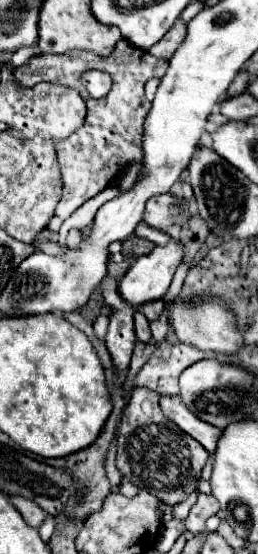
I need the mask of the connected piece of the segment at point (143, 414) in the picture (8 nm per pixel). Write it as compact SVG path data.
M135 388L129 406L123 412L115 456L115 464L127 480L145 488L165 504L179 504L197 488L197 480L207 458L209 452L201 448L197 440L181 432L177 424L163 416L157 392Z

